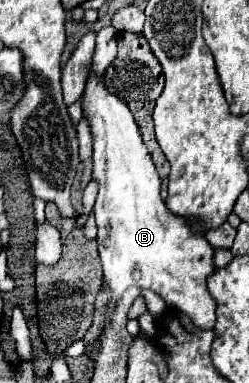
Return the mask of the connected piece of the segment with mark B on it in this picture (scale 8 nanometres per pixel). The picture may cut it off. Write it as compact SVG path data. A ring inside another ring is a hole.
M92 66L88 70L86 90L80 102L82 102L84 120L88 122L90 134L92 134L92 180L98 184L98 194L94 202L94 216L98 226L96 240L98 240L98 252L102 260L102 288L108 292L108 302L104 308L104 324L98 338L86 344L86 352L84 352L86 358L92 364L96 364L96 356L100 352L100 338L104 336L104 328L108 328L108 320L112 318L112 312L116 310L116 302L132 286L148 288L156 292L170 308L184 312L192 320L192 324L204 330L212 330L216 320L216 302L206 288L206 278L214 272L214 266L212 266L214 248L206 242L204 236L190 234L186 222L168 212L164 200L160 198L160 178L156 174L150 152L146 150L142 142L138 124L132 112L116 96L112 96L112 92L108 92L104 78L96 76Z

